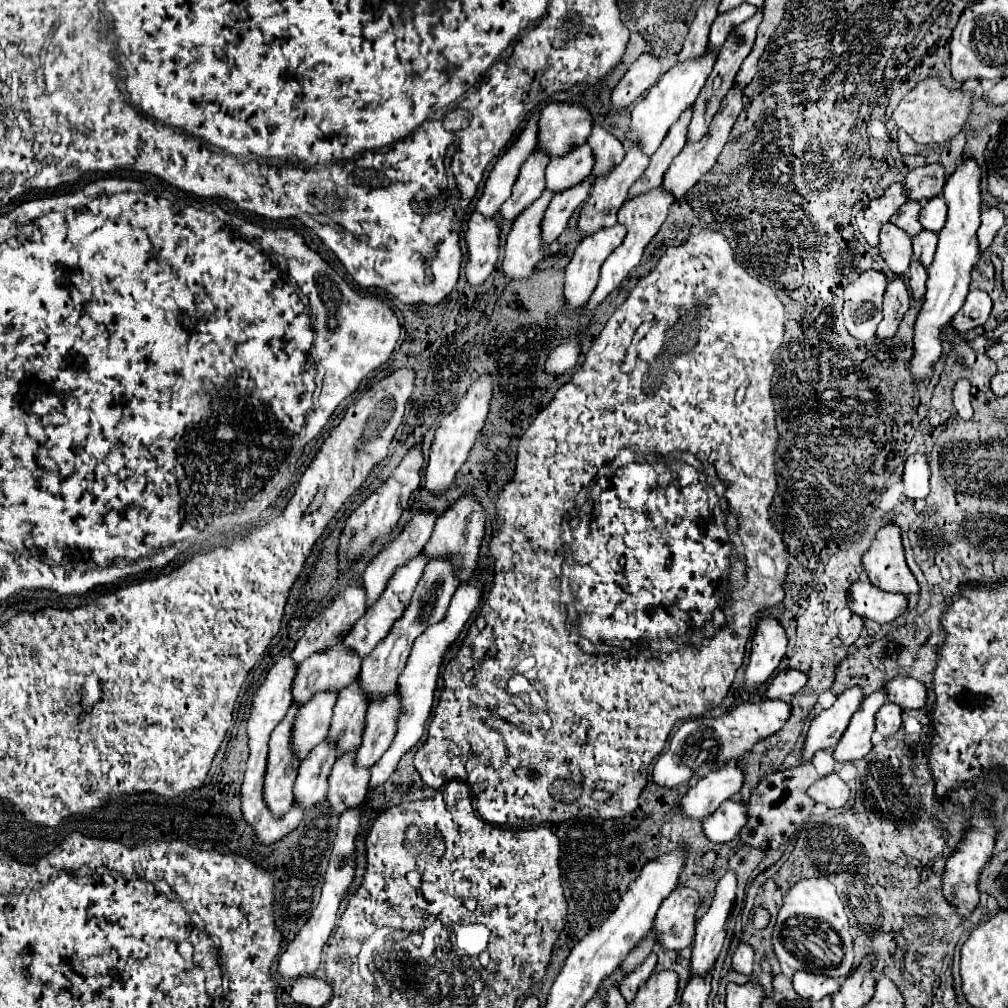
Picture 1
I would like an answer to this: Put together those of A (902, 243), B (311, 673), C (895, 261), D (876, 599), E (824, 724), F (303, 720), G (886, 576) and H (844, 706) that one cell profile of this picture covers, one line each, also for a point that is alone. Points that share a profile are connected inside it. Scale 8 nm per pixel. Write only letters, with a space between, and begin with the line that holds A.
A C
B
D
E H
F
G

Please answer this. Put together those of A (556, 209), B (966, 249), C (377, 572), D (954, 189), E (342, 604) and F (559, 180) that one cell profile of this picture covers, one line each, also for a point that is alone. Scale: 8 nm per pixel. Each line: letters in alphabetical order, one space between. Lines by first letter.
A
B D
C
E
F

